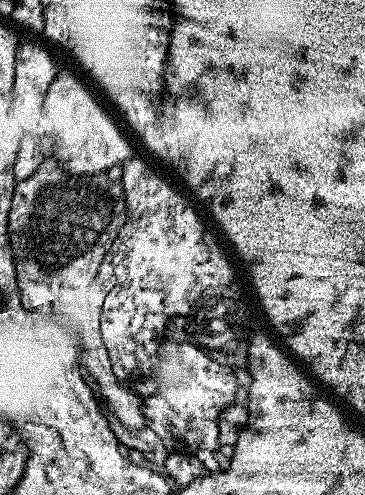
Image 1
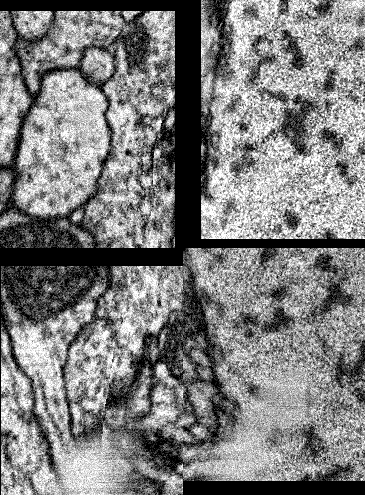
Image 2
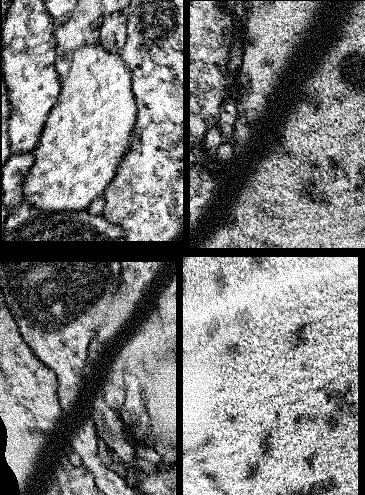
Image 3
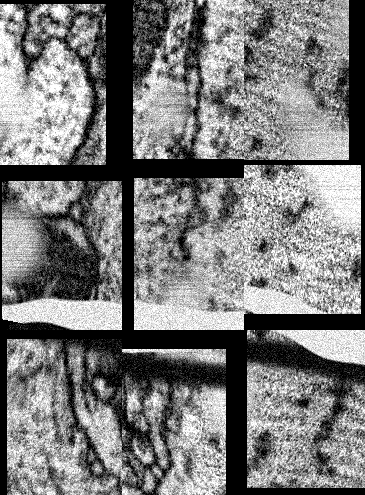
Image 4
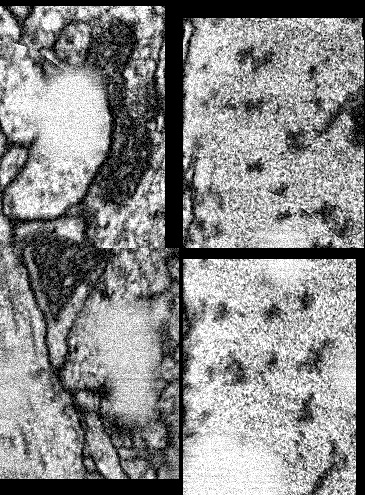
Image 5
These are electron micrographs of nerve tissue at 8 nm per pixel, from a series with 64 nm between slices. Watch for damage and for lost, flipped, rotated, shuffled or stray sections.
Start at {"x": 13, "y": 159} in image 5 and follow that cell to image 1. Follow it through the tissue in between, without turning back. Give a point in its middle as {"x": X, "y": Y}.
{"x": 34, "y": 149}

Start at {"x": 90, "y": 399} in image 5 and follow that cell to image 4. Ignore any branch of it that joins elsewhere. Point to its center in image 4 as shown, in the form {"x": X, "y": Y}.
{"x": 104, "y": 389}

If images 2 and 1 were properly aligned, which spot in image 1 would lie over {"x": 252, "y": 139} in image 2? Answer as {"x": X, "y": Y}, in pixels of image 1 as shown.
{"x": 223, "y": 174}

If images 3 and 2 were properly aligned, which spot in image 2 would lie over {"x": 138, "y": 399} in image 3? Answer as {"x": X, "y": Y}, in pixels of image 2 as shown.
{"x": 168, "y": 412}

